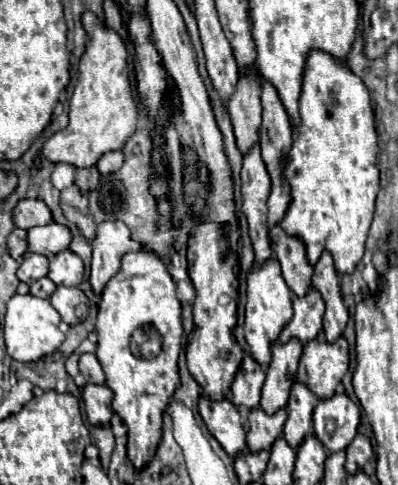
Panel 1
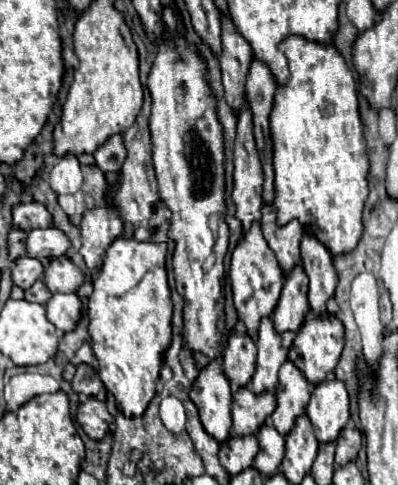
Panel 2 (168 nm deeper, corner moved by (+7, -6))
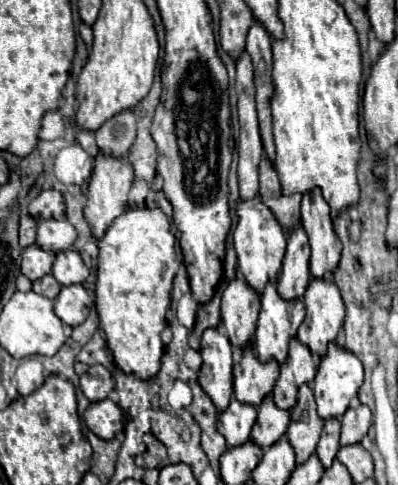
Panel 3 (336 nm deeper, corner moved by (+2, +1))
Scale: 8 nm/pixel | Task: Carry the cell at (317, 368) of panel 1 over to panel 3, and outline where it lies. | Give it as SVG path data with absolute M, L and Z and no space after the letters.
M310 278L304 292L304 304L306 318L296 338L306 344L312 354L322 356L328 342L336 340L344 320L344 304L338 286L326 278Z

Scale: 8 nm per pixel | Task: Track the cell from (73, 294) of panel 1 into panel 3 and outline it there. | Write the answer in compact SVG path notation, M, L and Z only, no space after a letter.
M80 284L62 288L58 298L54 300L56 316L68 326L82 324L88 318L90 306L92 306L92 298L86 292L86 288L80 286Z

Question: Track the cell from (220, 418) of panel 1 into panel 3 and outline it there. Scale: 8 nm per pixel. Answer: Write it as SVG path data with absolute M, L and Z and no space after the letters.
M206 328L202 332L202 368L198 372L198 382L202 390L214 400L218 410L230 404L232 390L232 348L226 334L218 328Z

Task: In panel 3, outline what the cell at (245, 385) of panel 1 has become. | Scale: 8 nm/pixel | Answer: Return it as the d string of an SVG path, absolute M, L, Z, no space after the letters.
M234 278L228 282L224 294L222 294L222 322L226 328L226 334L232 344L246 346L254 336L254 324L260 312L260 294L242 278Z

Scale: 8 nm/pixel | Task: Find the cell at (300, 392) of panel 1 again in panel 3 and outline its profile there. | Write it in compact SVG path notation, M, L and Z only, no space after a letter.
M298 338L290 340L288 358L280 364L280 376L274 384L272 398L278 408L290 410L298 396L300 384L310 384L316 374L316 364L308 346L304 346Z

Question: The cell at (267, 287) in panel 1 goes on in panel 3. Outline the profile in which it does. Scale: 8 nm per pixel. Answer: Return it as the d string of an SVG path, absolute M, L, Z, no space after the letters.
M254 196L252 200L240 200L236 214L238 226L234 230L234 246L238 254L238 266L246 282L258 294L262 294L266 280L274 280L274 276L278 276L278 264L282 264L282 252L286 252L286 232L276 220L274 212L262 204L260 196Z

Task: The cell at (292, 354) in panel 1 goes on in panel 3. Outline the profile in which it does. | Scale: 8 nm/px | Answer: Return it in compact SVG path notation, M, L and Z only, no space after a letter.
M268 282L262 292L262 310L256 322L254 344L262 362L274 358L278 362L288 356L288 342L296 336L298 326L304 320L302 298L284 300L276 292L276 284Z

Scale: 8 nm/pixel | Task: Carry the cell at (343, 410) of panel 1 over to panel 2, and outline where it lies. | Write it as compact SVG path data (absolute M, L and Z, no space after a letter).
M339 379L317 385L311 393L305 415L311 419L319 443L337 441L349 421L349 395L345 385Z

